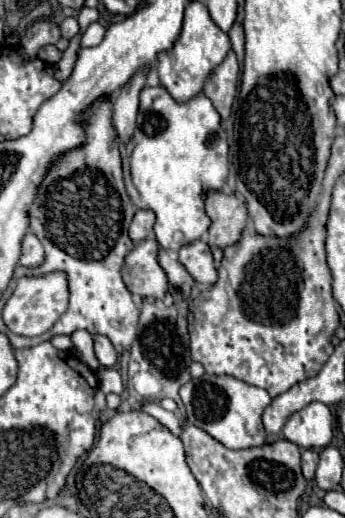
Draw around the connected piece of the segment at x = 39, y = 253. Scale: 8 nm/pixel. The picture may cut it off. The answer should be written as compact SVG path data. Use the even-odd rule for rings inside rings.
M26 234L24 242L22 242L22 256L20 256L20 264L24 266L38 266L44 260L44 248L40 244L40 240L34 234Z

